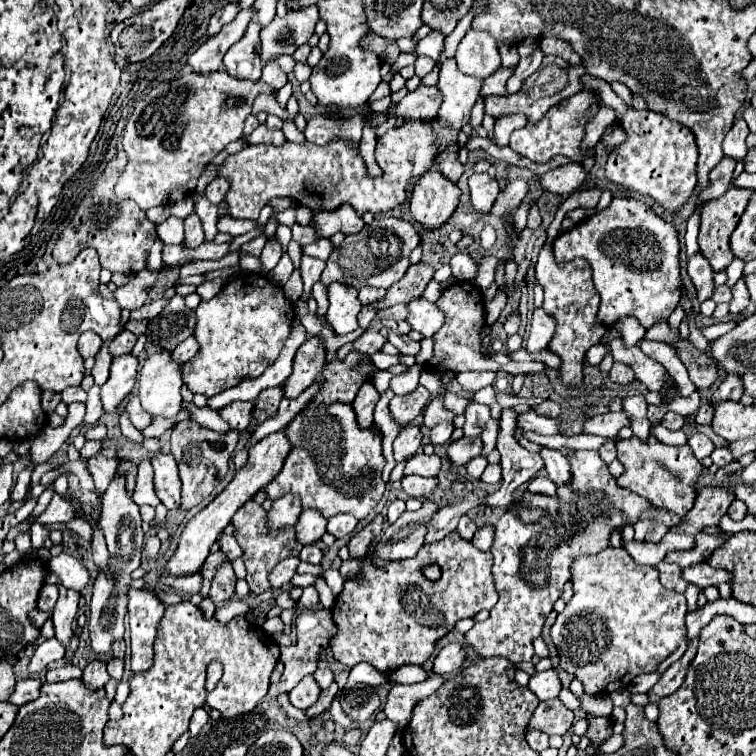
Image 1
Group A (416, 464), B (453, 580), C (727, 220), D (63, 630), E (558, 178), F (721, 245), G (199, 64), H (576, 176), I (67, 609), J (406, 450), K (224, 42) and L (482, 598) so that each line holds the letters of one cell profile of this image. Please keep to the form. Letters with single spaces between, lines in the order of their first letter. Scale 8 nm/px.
A
B L
C F
D I
E H
G K
J

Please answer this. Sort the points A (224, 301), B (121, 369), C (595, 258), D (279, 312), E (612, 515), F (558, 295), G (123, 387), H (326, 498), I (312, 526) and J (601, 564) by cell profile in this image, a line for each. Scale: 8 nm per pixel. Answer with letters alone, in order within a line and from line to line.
A D
B G
C
E
F
H
I
J

